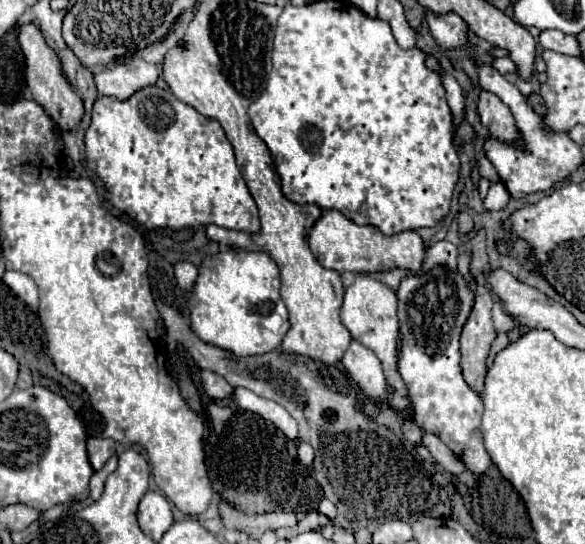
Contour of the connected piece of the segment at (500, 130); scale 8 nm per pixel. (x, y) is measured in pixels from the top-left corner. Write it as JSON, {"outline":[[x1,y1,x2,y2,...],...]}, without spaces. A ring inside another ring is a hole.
{"outline":[[480,90,478,114,480,114,482,126,488,128,490,136,504,140,504,142,516,142,518,140,512,112,496,94]]}

